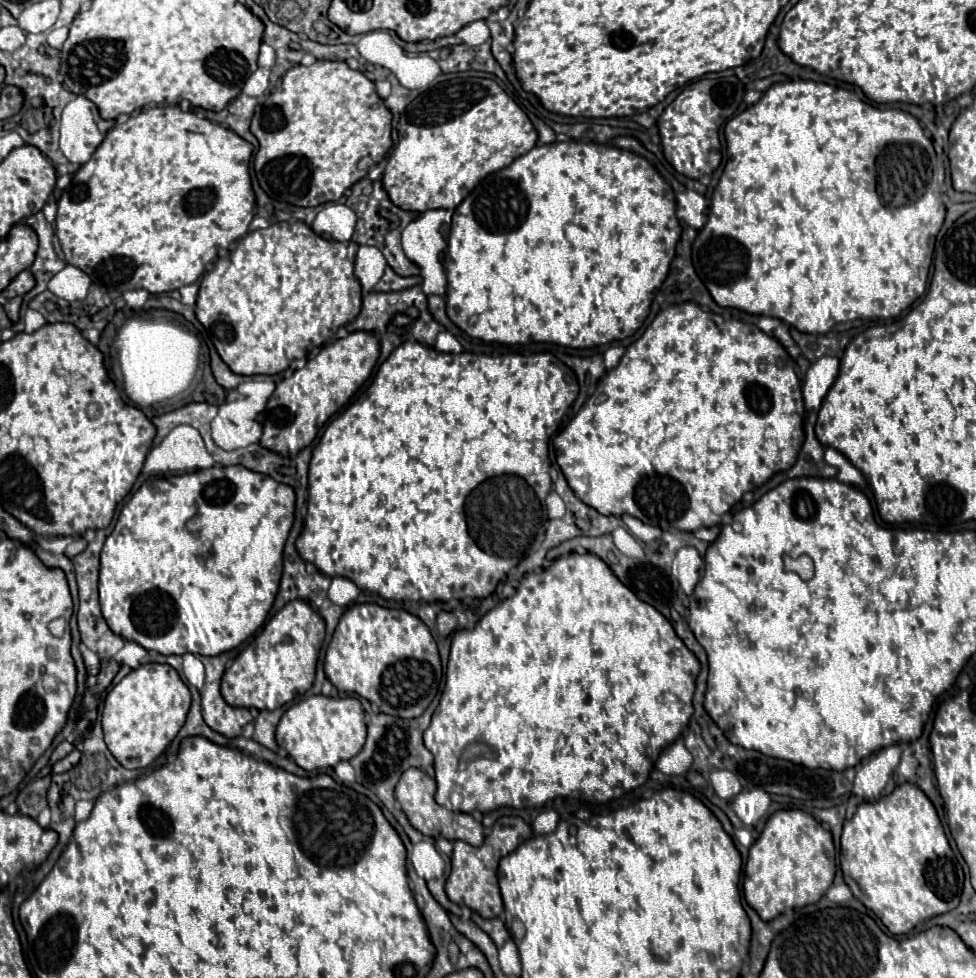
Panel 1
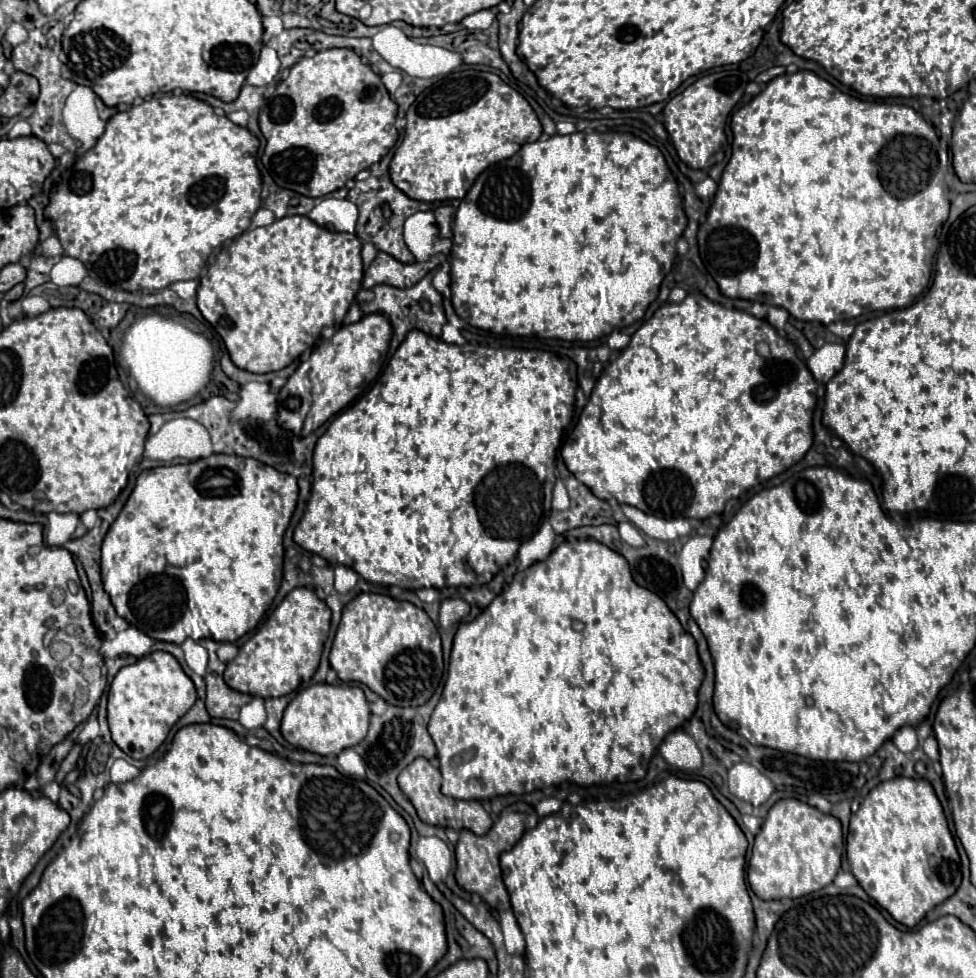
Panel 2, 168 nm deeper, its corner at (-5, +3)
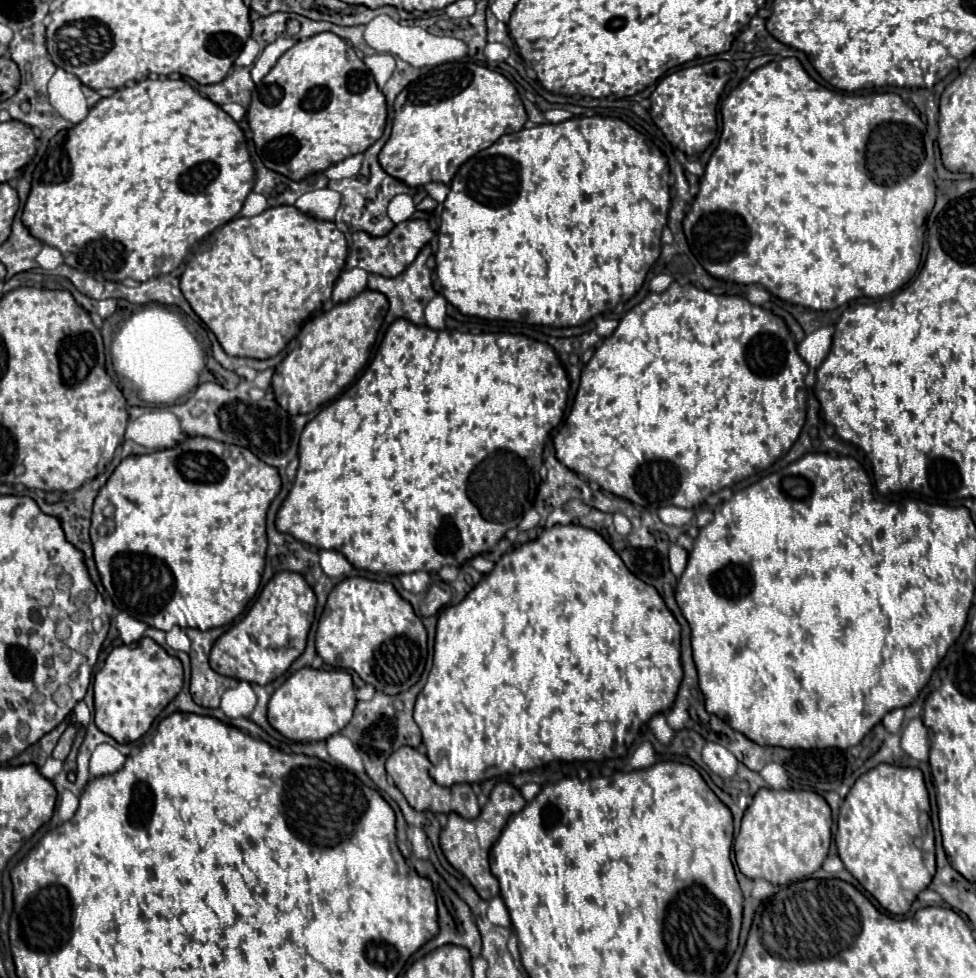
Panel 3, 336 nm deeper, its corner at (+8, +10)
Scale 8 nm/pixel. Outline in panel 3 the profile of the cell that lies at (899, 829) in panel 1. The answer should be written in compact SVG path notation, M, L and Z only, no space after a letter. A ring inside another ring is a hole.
M878 764L876 768L862 774L840 806L837 832L834 835L838 854L846 870L882 904L882 908L892 914L906 914L916 896L928 888L936 872L934 830L930 820L920 820L924 812L930 814L930 802L922 772L918 768L900 768L890 764Z

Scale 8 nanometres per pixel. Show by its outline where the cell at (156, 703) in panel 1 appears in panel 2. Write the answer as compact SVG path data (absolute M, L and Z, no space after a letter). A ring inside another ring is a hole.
M155 651L137 659L133 665L123 667L109 687L107 719L113 743L133 759L147 759L167 739L181 715L193 707L195 699L195 685L173 655Z

